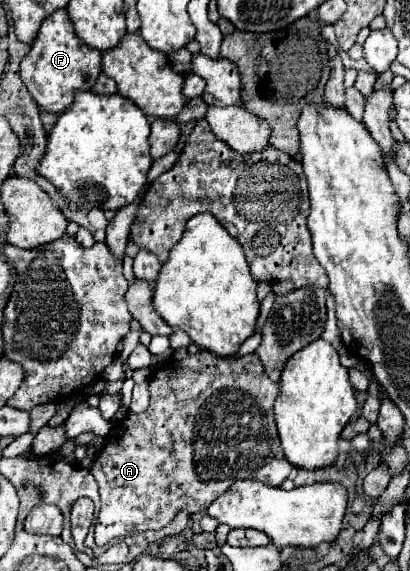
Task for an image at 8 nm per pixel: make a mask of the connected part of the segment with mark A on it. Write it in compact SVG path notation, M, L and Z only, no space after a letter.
M200 350L184 360L172 360L154 370L150 392L150 408L140 414L128 413L106 438L104 448L90 470L98 482L102 498L100 522L96 522L96 544L104 546L114 538L144 530L160 530L172 522L180 510L188 510L190 514L206 512L208 506L236 480L252 478L270 486L280 486L290 476L294 466L284 458L278 434L274 434L272 410L280 386L266 376L256 354L216 358L208 350Z

